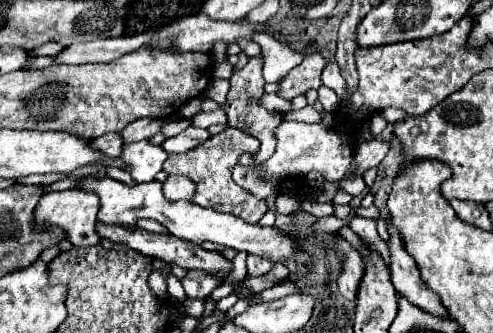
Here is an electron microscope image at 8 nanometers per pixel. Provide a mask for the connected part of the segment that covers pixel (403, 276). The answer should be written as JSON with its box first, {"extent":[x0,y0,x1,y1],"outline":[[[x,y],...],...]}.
{"extent":[386,217,448,317],"outline":[[[386,217],[386,227],[388,227],[388,251],[390,251],[390,271],[392,271],[392,283],[396,291],[406,297],[410,303],[416,307],[438,315],[438,317],[448,317],[446,309],[440,305],[440,299],[436,293],[420,279],[420,271],[416,267],[416,261],[408,255],[404,249],[404,241],[400,237],[400,231],[392,225],[392,217]]]}

